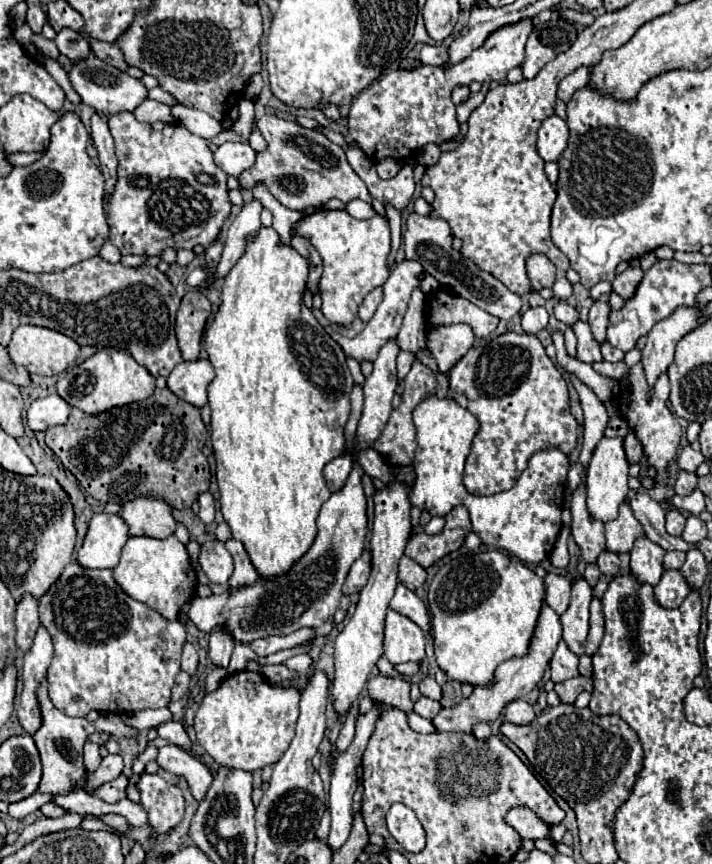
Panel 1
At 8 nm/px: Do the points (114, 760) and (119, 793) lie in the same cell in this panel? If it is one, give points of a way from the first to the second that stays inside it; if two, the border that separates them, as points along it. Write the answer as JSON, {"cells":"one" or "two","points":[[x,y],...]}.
{"cells":"two","points":[[89,791],[95,791],[102,787],[102,785],[115,781],[123,774]]}

